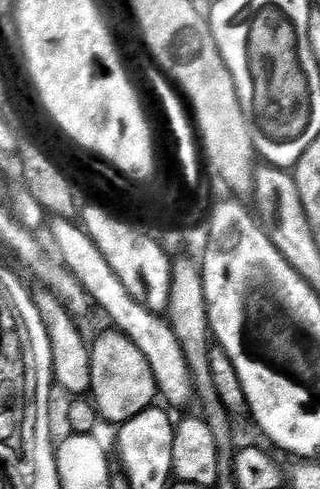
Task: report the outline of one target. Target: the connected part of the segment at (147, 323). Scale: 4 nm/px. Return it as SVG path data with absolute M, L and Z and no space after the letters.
M49 217L47 229L48 225L50 237L48 240L51 245L53 240L52 248L56 256L61 258L63 264L71 271L71 275L79 279L79 283L93 300L94 306L98 310L102 309L113 320L112 328L127 339L131 339L131 343L135 343L135 347L143 351L143 359L147 359L155 375L158 394L162 398L166 397L173 405L185 405L189 400L193 401L195 394L192 373L188 369L183 347L180 346L180 341L176 338L175 331L172 330L168 320L162 314L160 317L157 314L159 312L154 311L150 306L139 303L132 297L131 292L127 291L120 282L119 275L112 269L111 263L104 258L100 244L94 238L92 241L80 229L77 221Z

